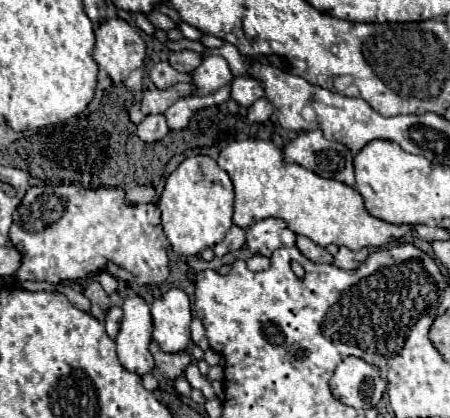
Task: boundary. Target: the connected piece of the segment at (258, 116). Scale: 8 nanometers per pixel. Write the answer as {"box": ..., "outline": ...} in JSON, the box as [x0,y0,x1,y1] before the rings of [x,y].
{"box":[247,98,273,124],"outline":[[[261,98],[259,102],[255,102],[255,104],[249,108],[247,118],[249,118],[251,122],[259,122],[259,124],[263,124],[263,122],[269,120],[271,114],[273,114],[273,106],[271,106],[271,102],[267,102],[265,98]]]}

